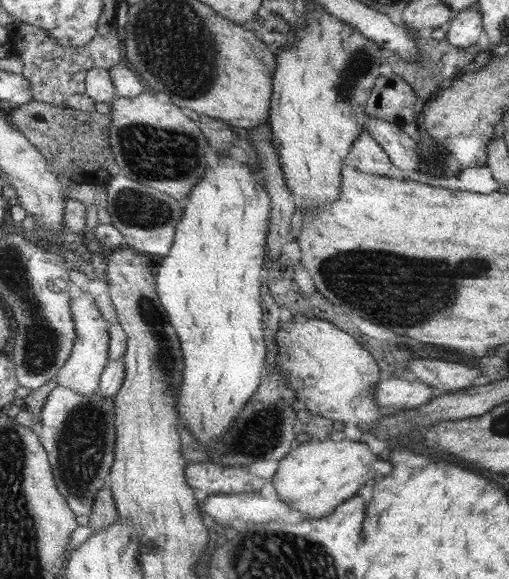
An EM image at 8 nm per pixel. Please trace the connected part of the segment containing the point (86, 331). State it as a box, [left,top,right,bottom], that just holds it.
[56,293,110,395]

